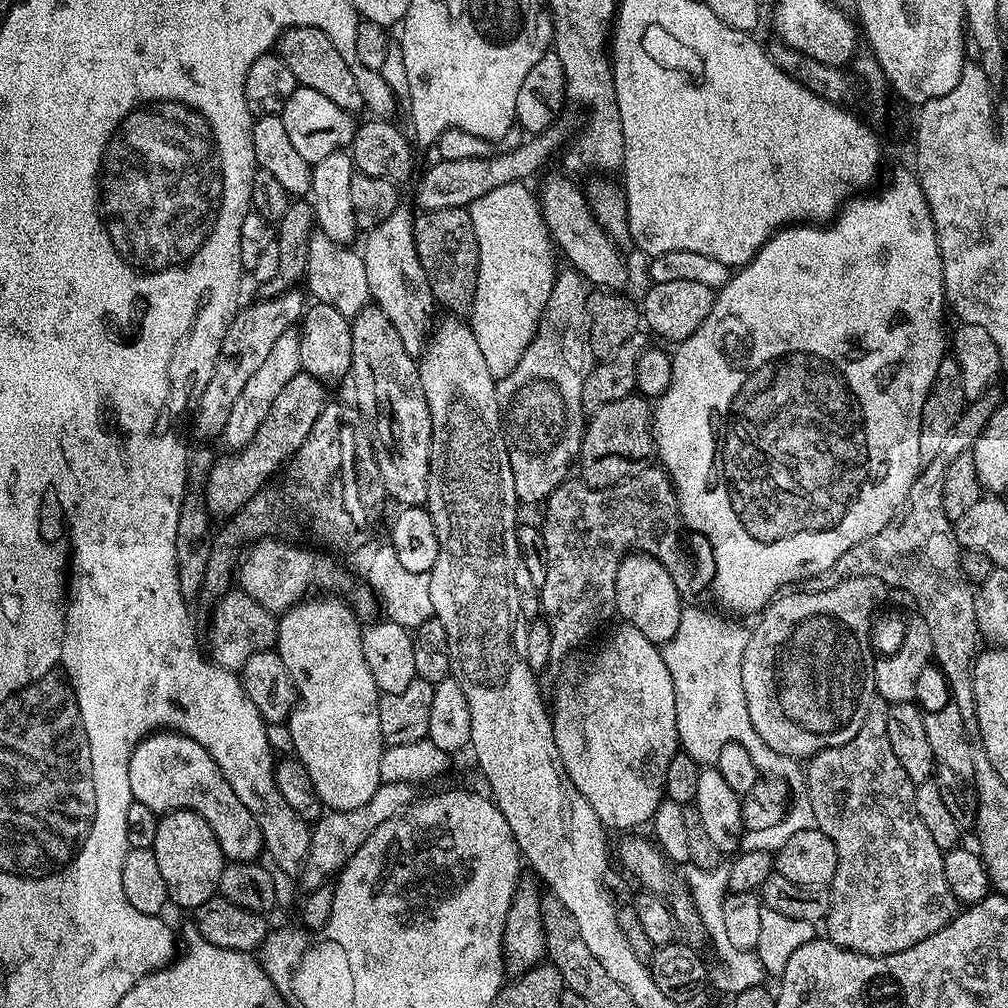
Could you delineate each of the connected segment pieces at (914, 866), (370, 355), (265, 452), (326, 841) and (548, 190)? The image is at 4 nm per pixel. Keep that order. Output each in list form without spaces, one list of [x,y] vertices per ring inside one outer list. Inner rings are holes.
[[[875,696],[870,710],[866,710],[862,730],[842,746],[807,757],[808,773],[804,776],[815,827],[820,828],[822,834],[834,842],[834,850],[838,850],[838,870],[834,870],[828,893],[827,939],[840,948],[871,956],[910,950],[910,946],[922,942],[922,938],[930,938],[930,934],[946,927],[958,912],[958,901],[950,890],[950,882],[946,882],[944,852],[935,844],[922,818],[918,818],[918,806],[914,806],[917,784],[906,778],[906,770],[902,770],[890,746],[890,737],[886,734],[888,705],[887,700]]]
[[[375,306],[364,308],[350,320],[352,326],[352,370],[350,381],[356,391],[355,407],[359,415],[372,423],[376,431],[376,468],[384,488],[400,506],[420,506],[428,499],[428,471],[430,470],[430,442],[432,423],[430,406],[426,406],[426,394],[422,391],[420,370],[417,361],[410,355],[398,331],[383,310]]]
[[[301,371],[274,398],[274,406],[270,414],[266,414],[262,426],[258,426],[258,434],[250,438],[244,448],[229,451],[213,463],[208,481],[204,484],[204,500],[208,504],[209,513],[213,517],[231,518],[254,494],[269,483],[268,480],[276,471],[287,465],[296,451],[306,442],[310,430],[314,430],[314,422],[318,422],[318,414],[322,414],[326,403],[324,397],[325,381],[314,378],[310,373]]]
[[[382,782],[378,790],[374,790],[374,798],[365,802],[363,806],[354,806],[354,810],[328,810],[321,815],[320,819],[311,825],[311,844],[304,865],[298,873],[298,880],[304,890],[320,887],[326,878],[332,878],[343,869],[354,854],[358,854],[358,846],[382,826],[391,816],[397,816],[399,812],[408,808],[418,796],[417,789],[406,782]]]
[[[552,176],[544,185],[538,188],[538,203],[540,212],[544,215],[544,224],[548,228],[549,237],[557,249],[564,251],[564,256],[569,260],[571,267],[584,277],[589,285],[600,290],[624,290],[628,284],[628,264],[620,253],[621,248],[596,220],[593,205],[586,200],[579,188],[562,176]]]

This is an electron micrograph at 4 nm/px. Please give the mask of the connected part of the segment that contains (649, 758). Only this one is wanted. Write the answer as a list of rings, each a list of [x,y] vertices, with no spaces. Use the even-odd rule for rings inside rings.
[[[620,626],[620,629],[593,654],[589,660],[580,660],[572,664],[560,676],[556,684],[556,701],[551,701],[550,712],[552,718],[552,729],[554,730],[554,746],[558,746],[558,754],[562,758],[562,766],[566,766],[566,774],[574,786],[594,806],[594,814],[603,822],[605,829],[628,828],[624,830],[636,830],[639,824],[647,825],[652,816],[658,810],[661,800],[665,799],[664,779],[666,778],[666,766],[670,766],[670,758],[678,751],[680,735],[676,725],[676,695],[674,694],[674,682],[670,670],[664,661],[663,651],[658,644],[650,642],[642,630],[634,630],[631,626]]]

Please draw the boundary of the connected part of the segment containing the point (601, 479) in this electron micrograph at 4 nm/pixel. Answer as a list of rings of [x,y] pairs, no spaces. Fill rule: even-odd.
[[[633,394],[606,402],[587,417],[576,463],[584,484],[594,489],[608,488],[653,463],[656,442],[652,439],[652,414],[649,401],[639,394]]]

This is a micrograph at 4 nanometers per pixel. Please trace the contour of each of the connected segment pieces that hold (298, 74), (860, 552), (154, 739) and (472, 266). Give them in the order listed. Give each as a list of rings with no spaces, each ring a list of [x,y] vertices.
[[[319,26],[313,28],[288,28],[280,35],[278,41],[278,54],[282,58],[282,62],[286,62],[286,66],[290,66],[290,74],[294,74],[297,85],[310,90],[318,90],[318,94],[322,94],[326,98],[330,98],[330,102],[342,106],[342,110],[356,114],[364,108],[361,91],[358,90],[354,76],[350,72],[347,65],[349,57],[336,45],[335,40],[326,38],[326,34],[322,34]]]
[[[988,399],[971,401],[965,407],[954,430],[950,430],[946,443],[942,445],[938,458],[921,467],[914,478],[914,486],[910,486],[910,494],[906,494],[906,502],[896,511],[894,518],[890,518],[890,522],[886,522],[886,526],[882,526],[878,534],[858,542],[858,546],[854,546],[846,556],[834,562],[834,566],[830,566],[830,570],[826,570],[818,578],[820,588],[833,588],[853,575],[869,576],[878,578],[888,585],[889,589],[899,590],[903,594],[914,594],[916,612],[926,622],[926,626],[930,626],[935,667],[940,667],[940,672],[952,691],[951,703],[956,704],[962,713],[966,738],[974,746],[980,742],[972,689],[972,662],[978,655],[976,594],[966,574],[962,574],[962,549],[956,540],[953,521],[949,520],[946,510],[942,510],[942,486],[950,462],[954,462],[958,454],[972,451],[976,439],[996,413],[997,401]]]
[[[161,730],[141,740],[134,754],[130,754],[128,773],[132,799],[142,802],[142,806],[150,806],[157,814],[185,808],[206,818],[225,861],[252,862],[265,851],[258,817],[238,802],[238,794],[230,790],[230,782],[226,782],[214,758],[183,732]]]
[[[467,208],[420,212],[413,226],[418,258],[429,279],[435,303],[448,314],[464,314],[472,307],[478,282],[478,238],[474,238],[474,222]]]

